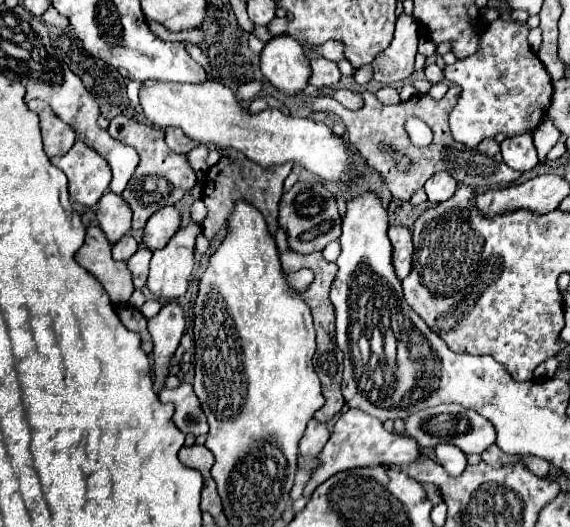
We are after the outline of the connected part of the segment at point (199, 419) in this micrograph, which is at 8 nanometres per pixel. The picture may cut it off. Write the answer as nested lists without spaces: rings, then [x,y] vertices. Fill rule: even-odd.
[[[181,383],[177,389],[167,389],[159,393],[161,403],[173,403],[175,413],[173,413],[173,423],[179,431],[193,433],[195,437],[207,433],[207,419],[203,415],[203,409],[199,405],[197,395],[193,393],[193,387],[189,383]]]

